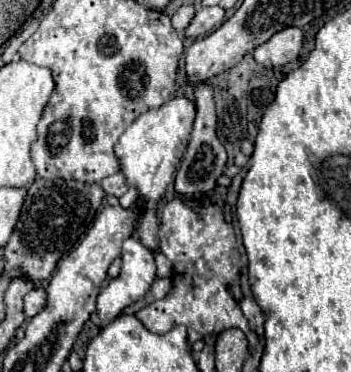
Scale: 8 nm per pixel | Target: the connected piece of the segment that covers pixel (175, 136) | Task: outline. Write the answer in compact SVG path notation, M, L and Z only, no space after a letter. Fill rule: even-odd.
M176 96L170 102L162 104L160 108L152 108L140 114L122 134L116 156L120 158L122 172L130 186L140 190L142 202L142 216L138 222L138 234L142 244L150 252L160 252L158 246L158 220L156 220L156 202L166 192L166 186L172 182L176 166L182 160L182 154L188 144L188 136L192 130L192 122L196 116L196 106L192 100L184 96Z

